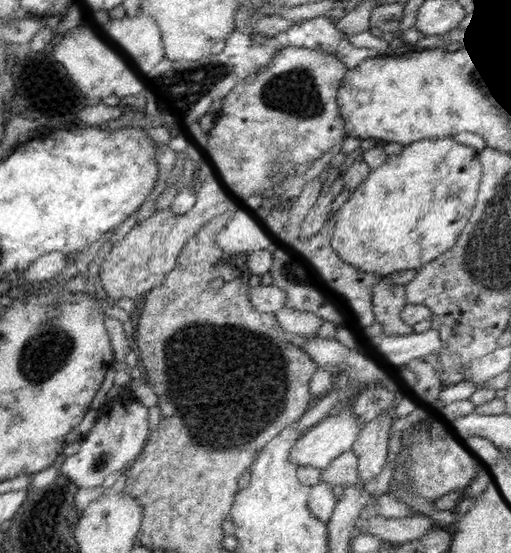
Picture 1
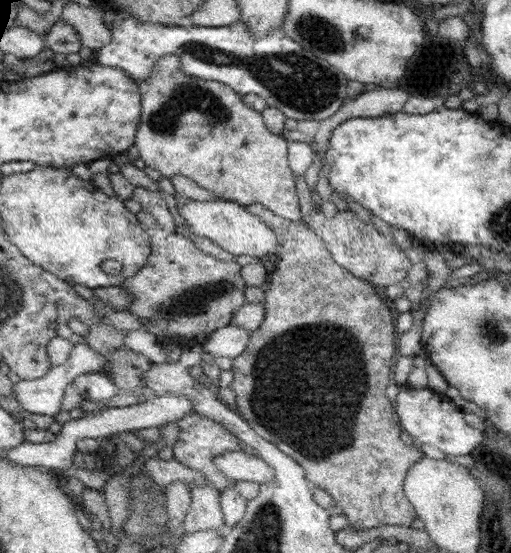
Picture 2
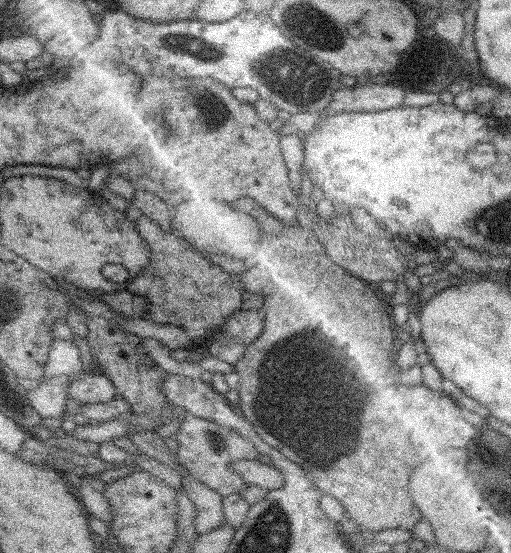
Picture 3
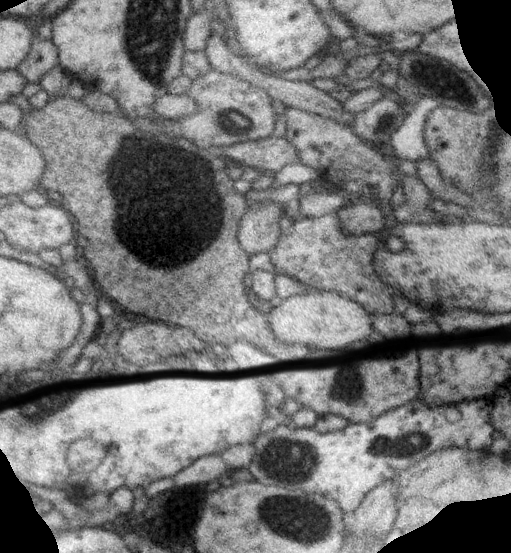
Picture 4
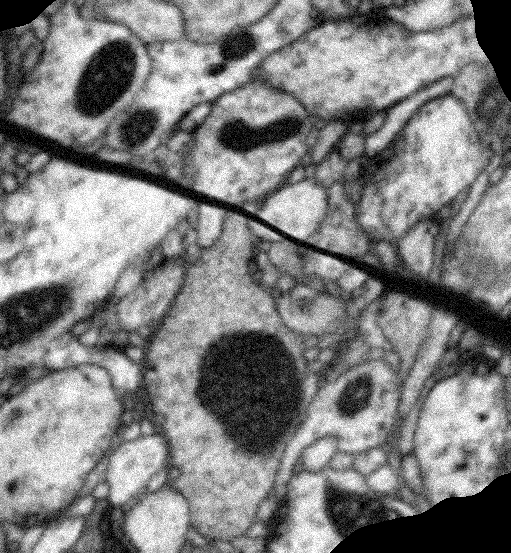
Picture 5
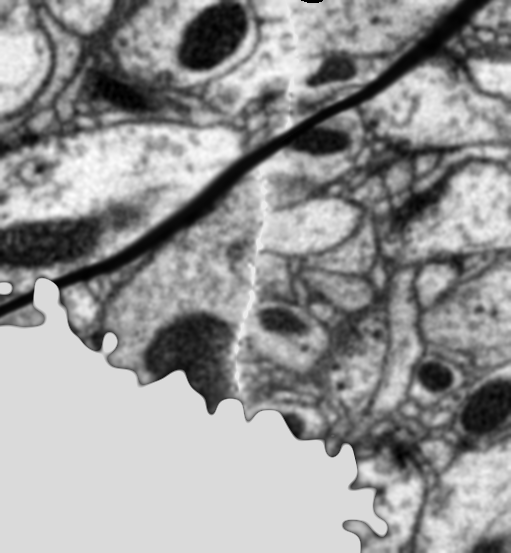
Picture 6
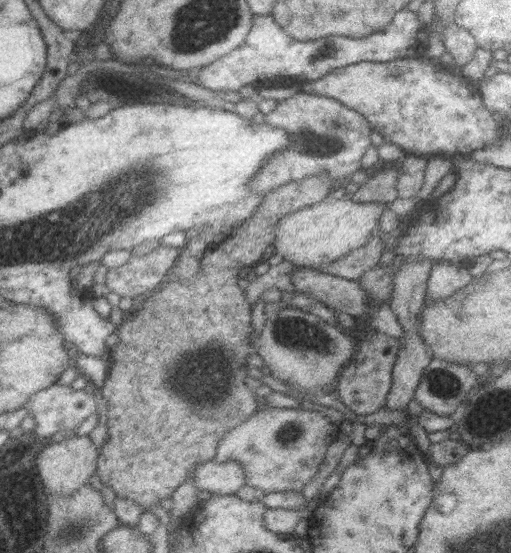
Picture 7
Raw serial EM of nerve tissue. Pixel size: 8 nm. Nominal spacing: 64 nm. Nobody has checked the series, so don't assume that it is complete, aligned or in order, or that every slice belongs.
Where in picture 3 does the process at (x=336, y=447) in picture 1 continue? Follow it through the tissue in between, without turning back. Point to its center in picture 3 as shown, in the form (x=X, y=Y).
(x=262, y=474)

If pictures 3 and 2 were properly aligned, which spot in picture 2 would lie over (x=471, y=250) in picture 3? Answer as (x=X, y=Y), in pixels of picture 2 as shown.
(x=475, y=255)

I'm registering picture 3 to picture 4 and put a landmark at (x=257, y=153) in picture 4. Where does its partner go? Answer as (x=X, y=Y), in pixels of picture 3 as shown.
(x=209, y=403)

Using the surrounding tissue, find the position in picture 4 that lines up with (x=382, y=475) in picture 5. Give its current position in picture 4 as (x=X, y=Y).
(x=196, y=44)

